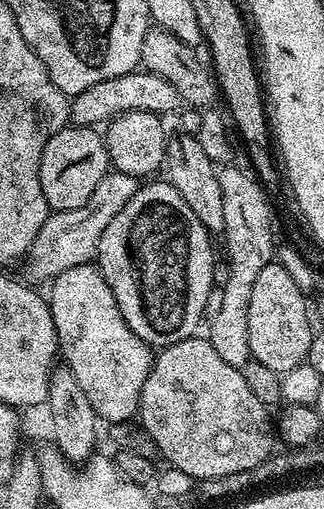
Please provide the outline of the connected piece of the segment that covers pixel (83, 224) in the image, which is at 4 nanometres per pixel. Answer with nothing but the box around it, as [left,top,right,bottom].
[25,171,138,283]

